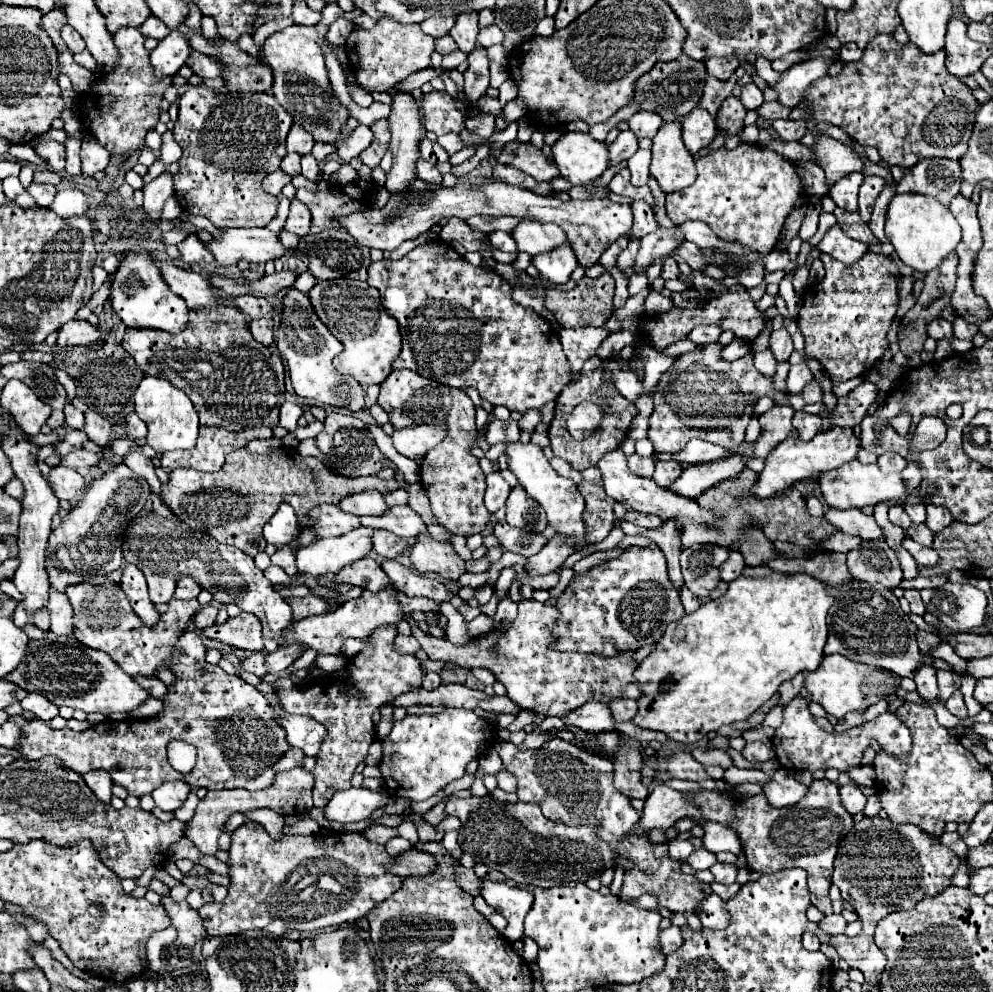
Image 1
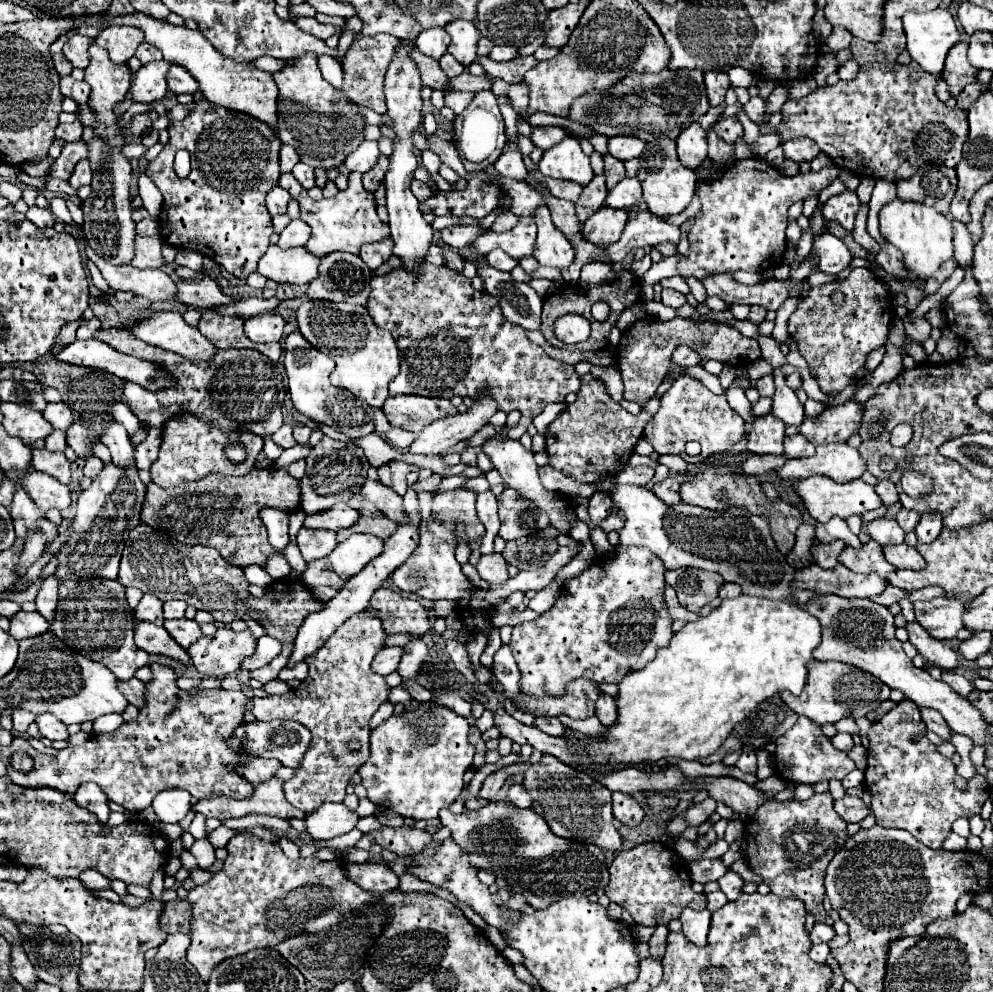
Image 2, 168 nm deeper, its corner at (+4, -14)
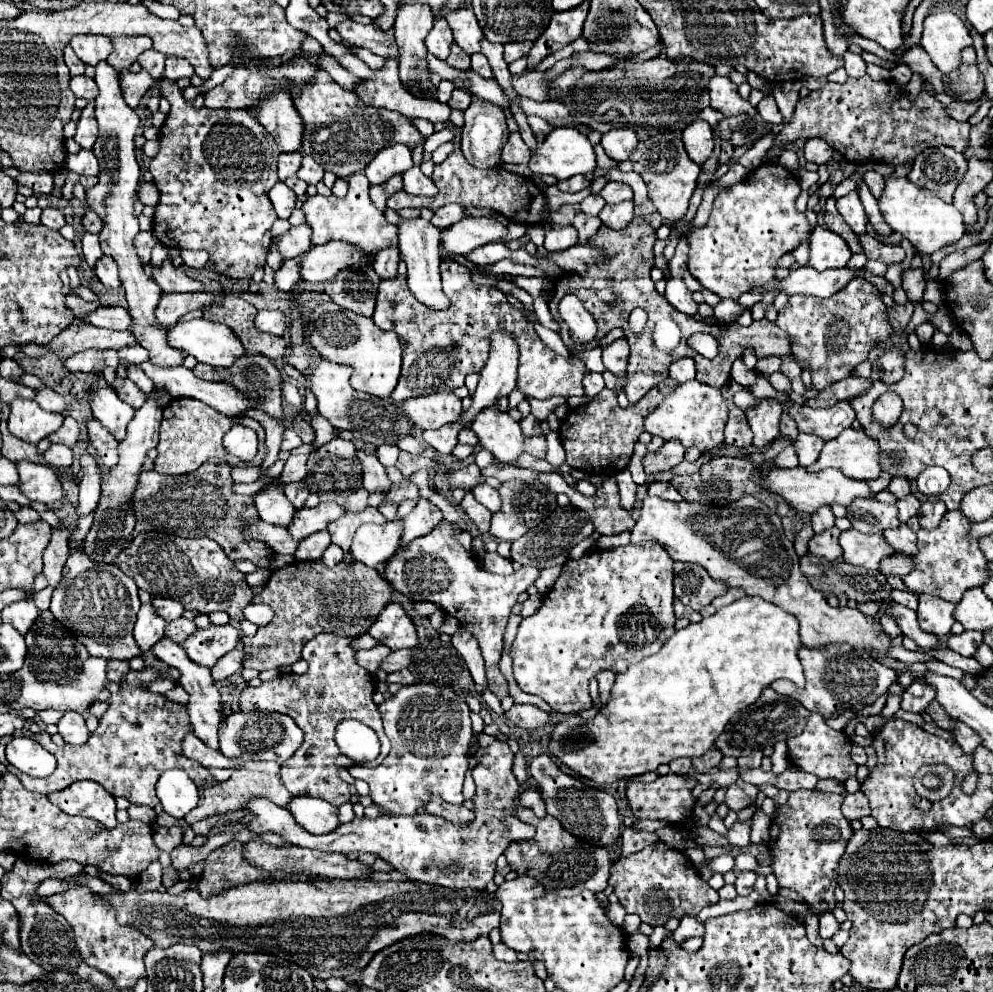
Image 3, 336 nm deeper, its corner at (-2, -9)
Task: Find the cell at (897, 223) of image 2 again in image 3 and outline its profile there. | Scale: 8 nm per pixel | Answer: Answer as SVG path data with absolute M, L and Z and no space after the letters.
M888 177L884 195L878 201L884 221L890 225L892 231L906 237L918 253L932 255L934 251L940 251L956 241L962 239L966 233L966 223L962 219L962 213L954 209L954 205L944 203L934 193L916 187L906 177Z

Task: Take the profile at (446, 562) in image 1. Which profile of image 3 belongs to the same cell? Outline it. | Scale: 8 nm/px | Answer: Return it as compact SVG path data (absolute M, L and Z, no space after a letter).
M442 519L442 523L430 531L422 539L414 539L408 547L402 547L392 559L386 561L384 577L392 583L394 589L404 593L412 601L432 601L444 607L444 611L456 617L466 631L470 631L482 649L482 657L486 661L486 677L490 689L498 695L498 699L508 695L506 679L498 669L500 653L502 653L502 637L510 617L510 609L516 605L518 595L526 591L540 575L536 567L520 567L508 577L488 573L480 567L478 559L470 557L470 553L454 539L454 531L462 531Z

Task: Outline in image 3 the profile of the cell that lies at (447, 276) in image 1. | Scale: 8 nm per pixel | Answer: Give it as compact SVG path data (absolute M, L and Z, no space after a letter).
M442 261L442 289L450 299L446 311L430 311L424 303L418 303L408 289L406 277L396 275L394 279L382 279L376 299L376 311L372 315L378 327L390 327L398 333L402 343L402 375L392 391L394 401L420 397L438 391L454 391L464 385L464 377L482 371L494 331L508 331L520 349L518 365L518 389L528 399L550 399L554 395L570 397L584 395L582 379L586 377L586 365L580 357L560 357L540 341L534 327L516 311L506 295L496 287L484 287L470 283L470 269L458 261Z

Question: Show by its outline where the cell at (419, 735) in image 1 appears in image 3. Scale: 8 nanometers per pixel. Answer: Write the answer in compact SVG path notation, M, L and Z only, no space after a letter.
M406 685L394 697L386 699L380 707L380 715L384 721L384 731L392 743L388 757L378 767L350 767L350 775L354 779L364 779L370 785L370 797L380 807L388 809L394 815L412 815L418 807L426 807L430 795L442 797L446 803L462 805L462 783L468 771L470 759L470 743L472 743L472 725L470 725L470 709L462 697L458 697L450 687L436 685Z

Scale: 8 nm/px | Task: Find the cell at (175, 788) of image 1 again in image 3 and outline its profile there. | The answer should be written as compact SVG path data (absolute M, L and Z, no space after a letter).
M182 769L164 771L156 783L156 795L164 811L176 819L182 819L190 809L198 805L198 789L194 781Z

